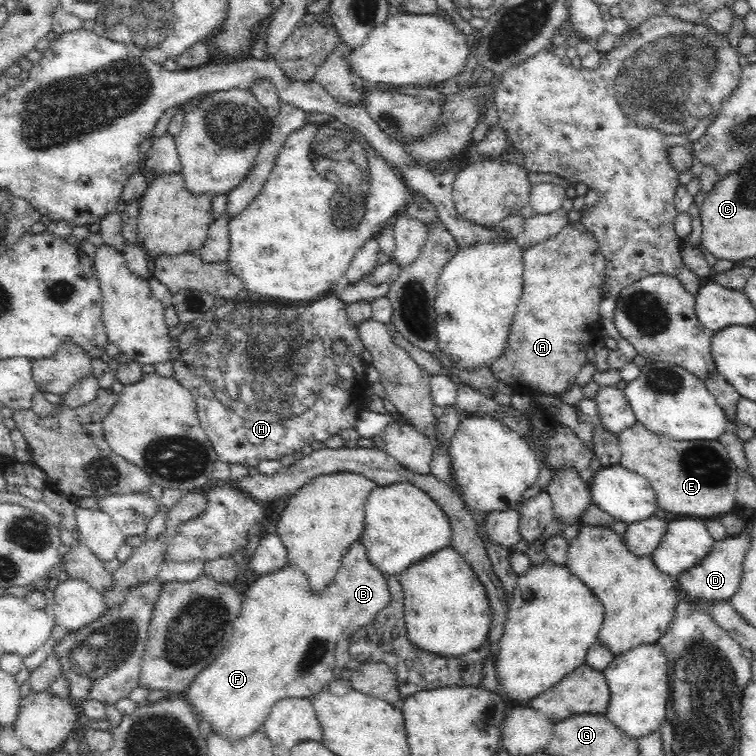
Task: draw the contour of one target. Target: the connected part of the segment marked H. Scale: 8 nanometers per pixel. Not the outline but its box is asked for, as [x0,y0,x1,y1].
[173,296,370,468]

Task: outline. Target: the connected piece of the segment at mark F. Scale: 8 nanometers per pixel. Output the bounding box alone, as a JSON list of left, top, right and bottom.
[185,566,343,741]

